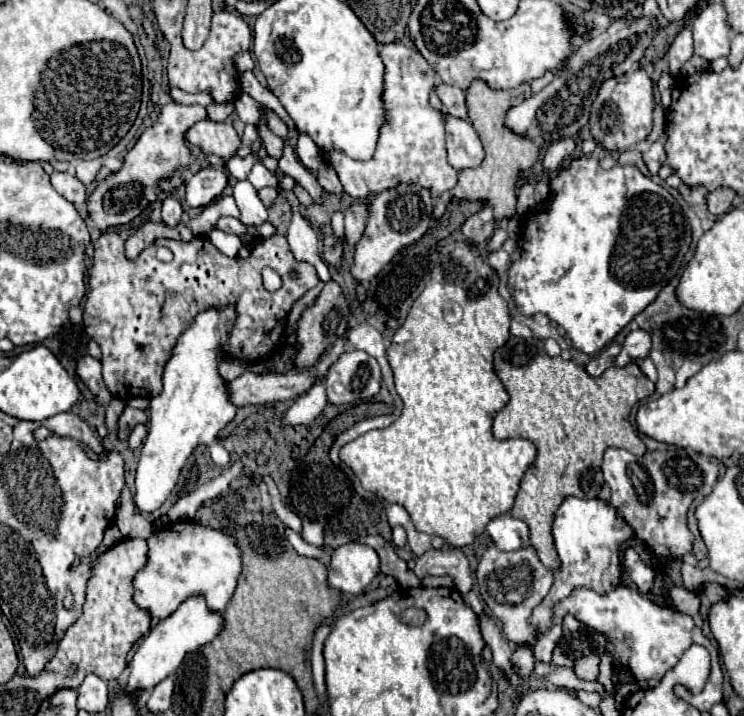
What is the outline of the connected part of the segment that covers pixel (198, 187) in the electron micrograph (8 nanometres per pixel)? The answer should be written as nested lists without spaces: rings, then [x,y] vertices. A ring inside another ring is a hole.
[[[204,167],[186,183],[186,203],[190,207],[206,207],[212,203],[228,185],[224,169]]]

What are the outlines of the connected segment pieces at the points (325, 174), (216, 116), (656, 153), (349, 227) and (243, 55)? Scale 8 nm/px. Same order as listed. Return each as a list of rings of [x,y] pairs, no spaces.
[[[323,164],[317,171],[317,179],[320,185],[328,191],[330,194],[340,194],[343,192],[342,184],[334,171],[334,169],[328,165]]]
[[[226,103],[226,105],[208,105],[208,119],[212,121],[226,121],[230,115],[234,115],[234,103]]]
[[[658,139],[658,141],[654,141],[654,143],[650,145],[650,149],[644,153],[644,163],[646,163],[648,171],[650,171],[652,175],[656,175],[658,169],[664,165],[664,161],[666,161],[664,143]]]
[[[352,205],[348,209],[348,213],[344,213],[346,219],[346,229],[344,229],[344,241],[348,247],[354,247],[358,243],[358,239],[364,233],[364,225],[366,225],[366,217],[368,217],[368,205]]]
[[[249,51],[239,53],[234,58],[234,64],[236,65],[236,69],[238,69],[239,72],[244,72],[247,70],[251,71],[254,68],[254,60]]]

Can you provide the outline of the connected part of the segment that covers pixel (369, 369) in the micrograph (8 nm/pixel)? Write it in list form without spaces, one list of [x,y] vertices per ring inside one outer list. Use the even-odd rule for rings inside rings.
[[[346,351],[328,369],[326,391],[330,405],[362,403],[378,395],[380,391],[380,367],[374,357],[364,351]]]

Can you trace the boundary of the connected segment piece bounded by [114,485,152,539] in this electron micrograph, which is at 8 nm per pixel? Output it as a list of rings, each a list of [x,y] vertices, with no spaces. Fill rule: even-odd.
[[[124,485],[124,493],[120,495],[120,505],[114,523],[124,537],[148,539],[152,535],[152,523],[142,513],[136,513],[136,505],[132,505],[132,493],[128,485]]]

